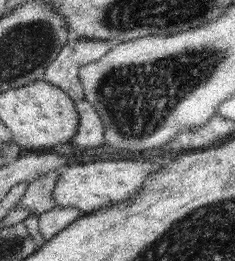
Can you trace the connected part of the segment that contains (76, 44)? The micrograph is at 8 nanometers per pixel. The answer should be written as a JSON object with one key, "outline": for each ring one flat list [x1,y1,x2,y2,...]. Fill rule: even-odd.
{"outline":[[78,37,68,40,44,70,44,81,62,89,72,101,83,97,82,85,77,76,82,65,99,60,110,48,110,41]]}

